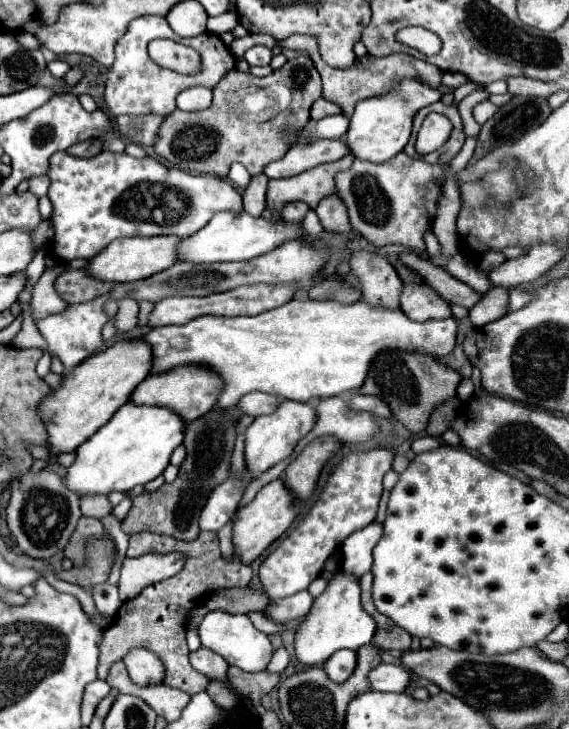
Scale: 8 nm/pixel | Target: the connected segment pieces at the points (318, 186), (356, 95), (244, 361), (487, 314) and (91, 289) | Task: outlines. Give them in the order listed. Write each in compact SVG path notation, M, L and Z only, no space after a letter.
M345 156L337 162L315 166L313 170L305 170L299 176L269 180L267 188L267 208L273 212L281 212L287 202L305 202L309 208L315 208L325 196L335 194L335 174L349 170L353 164L353 156Z
M247 34L245 38L235 38L229 48L231 48L231 52L233 52L237 58L243 58L245 50L249 50L249 48L255 46L255 44L265 44L265 46L269 46L269 48L279 46L279 48L289 48L289 50L295 50L295 52L297 52L297 50L305 52L305 54L313 60L315 68L317 68L319 74L321 74L321 80L323 80L323 98L339 104L345 116L351 116L351 114L353 114L353 108L355 108L355 104L357 104L359 100L385 94L387 90L391 90L393 84L397 84L397 82L403 80L403 78L417 78L417 76L421 76L425 82L429 82L429 84L435 88L435 86L441 84L441 74L443 74L437 66L433 66L433 64L429 64L429 62L423 62L423 60L417 60L417 58L413 58L413 56L409 56L409 54L389 54L389 56L385 56L385 58L363 56L363 58L357 58L351 68L337 70L337 68L327 66L327 64L321 60L317 42L315 42L315 38L311 38L311 36L291 36L291 38L283 40L283 42L275 42L275 38L271 38L271 36Z
M291 300L279 308L261 312L257 316L235 316L235 318L227 318L227 316L203 316L203 318L193 318L187 324L181 326L161 326L161 328L153 328L145 340L151 344L153 348L153 370L151 372L165 372L171 370L175 366L183 366L183 364L203 364L203 366L211 366L219 372L219 376L225 380L225 390L219 396L217 406L221 409L234 407L239 398L243 394L249 392L267 392L267 394L279 394L281 398L287 400L295 400L295 402L313 402L313 400L321 400L321 398L331 398L331 396L339 396L343 392L357 392L359 386L363 386L365 378L367 378L367 370L371 366L371 362L375 360L375 354L383 352L383 350L407 350L407 352L417 352L417 354L425 354L425 356L433 356L437 360L441 360L443 356L451 354L455 344L457 344L457 320L451 318L443 318L443 320L427 320L427 322L413 322L409 320L401 310L383 310L383 306L367 306L367 302L353 302L353 304L341 304L335 300Z
M489 290L485 300L471 310L471 322L479 328L485 322L501 318L509 306L509 292L507 290Z
M85 268L67 270L55 282L55 290L69 304L89 302L97 296L109 294L113 288L115 288L115 282L101 282L101 280L89 276L89 272Z

